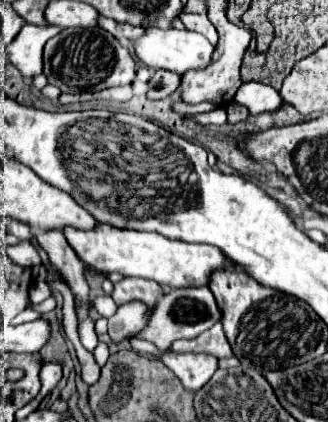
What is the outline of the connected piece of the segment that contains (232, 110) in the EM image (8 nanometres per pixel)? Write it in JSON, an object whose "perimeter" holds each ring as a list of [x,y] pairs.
{"perimeter":[[[230,102],[228,108],[226,108],[226,112],[228,112],[228,122],[230,122],[230,124],[244,122],[244,120],[248,118],[248,108],[246,108],[246,106],[240,106],[240,104],[236,104],[236,102]]]}

